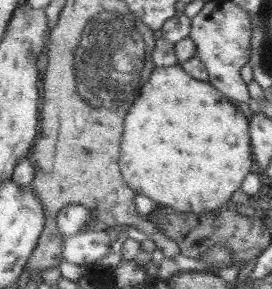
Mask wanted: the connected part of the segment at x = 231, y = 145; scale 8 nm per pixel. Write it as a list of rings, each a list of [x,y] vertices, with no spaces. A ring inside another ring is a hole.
[[[179,64],[155,67],[123,123],[125,133],[121,142],[120,172],[129,187],[150,197],[158,207],[196,214],[215,211],[230,201],[253,167],[249,112],[208,82],[188,75]]]

